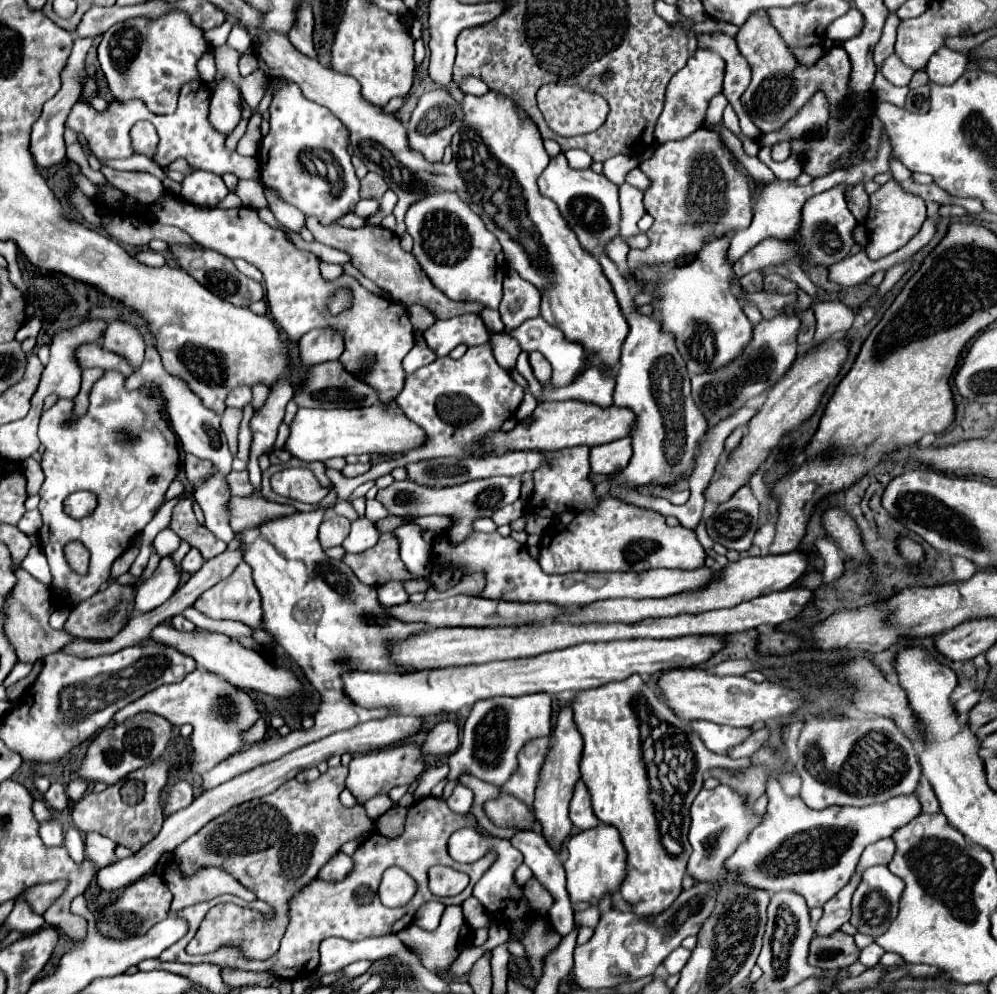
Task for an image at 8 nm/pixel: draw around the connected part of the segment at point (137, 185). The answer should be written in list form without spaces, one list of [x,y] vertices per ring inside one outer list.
[[[102,167],[104,177],[118,187],[120,191],[124,191],[126,195],[132,195],[134,199],[138,199],[140,203],[156,203],[162,197],[162,181],[150,173],[144,171],[116,171],[110,167]]]

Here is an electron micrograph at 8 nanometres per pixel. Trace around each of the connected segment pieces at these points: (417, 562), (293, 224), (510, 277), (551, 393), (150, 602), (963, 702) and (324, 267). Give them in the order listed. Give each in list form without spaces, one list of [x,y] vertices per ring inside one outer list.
[[[414,515],[402,517],[406,523],[396,527],[392,535],[398,539],[400,557],[408,565],[408,571],[420,577],[430,575],[430,543],[424,541],[424,529],[414,523]]]
[[[262,181],[262,186],[264,188],[264,194],[267,199],[268,207],[270,211],[274,213],[276,221],[280,225],[284,225],[288,231],[292,233],[300,233],[302,227],[304,227],[304,213],[300,209],[296,209],[294,205],[286,203],[276,189],[268,188]]]
[[[510,271],[504,277],[504,295],[498,307],[506,327],[518,327],[522,321],[532,319],[540,311],[540,293],[532,283],[520,279],[516,271]]]
[[[590,369],[580,375],[574,383],[562,387],[562,389],[548,389],[542,393],[544,401],[556,401],[556,399],[578,399],[578,401],[590,401],[596,405],[612,405],[612,391],[614,391],[614,373],[604,375],[602,371]]]
[[[162,557],[154,575],[136,593],[136,613],[146,613],[162,605],[180,585],[180,569],[170,557]]]
[[[975,690],[970,694],[964,696],[954,703],[954,708],[958,715],[963,716],[966,714],[976,703],[978,703],[981,696],[981,691]]]
[[[320,263],[320,272],[324,279],[336,279],[338,275],[342,275],[342,267],[333,263]]]

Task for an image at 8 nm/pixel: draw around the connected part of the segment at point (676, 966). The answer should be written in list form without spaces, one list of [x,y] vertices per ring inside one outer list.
[[[678,947],[676,951],[672,951],[672,953],[664,959],[662,965],[666,967],[666,971],[668,971],[670,975],[674,975],[674,973],[680,973],[680,971],[682,971],[684,963],[688,961],[688,957],[690,957],[690,951],[684,949],[684,947]]]

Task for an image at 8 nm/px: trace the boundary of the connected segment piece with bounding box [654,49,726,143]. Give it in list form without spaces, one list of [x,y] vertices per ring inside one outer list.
[[[698,49],[668,83],[666,87],[666,99],[664,99],[664,111],[658,117],[654,137],[658,143],[664,141],[682,141],[690,133],[694,133],[700,125],[700,119],[706,115],[708,101],[720,93],[720,81],[724,79],[724,59],[708,49]]]

